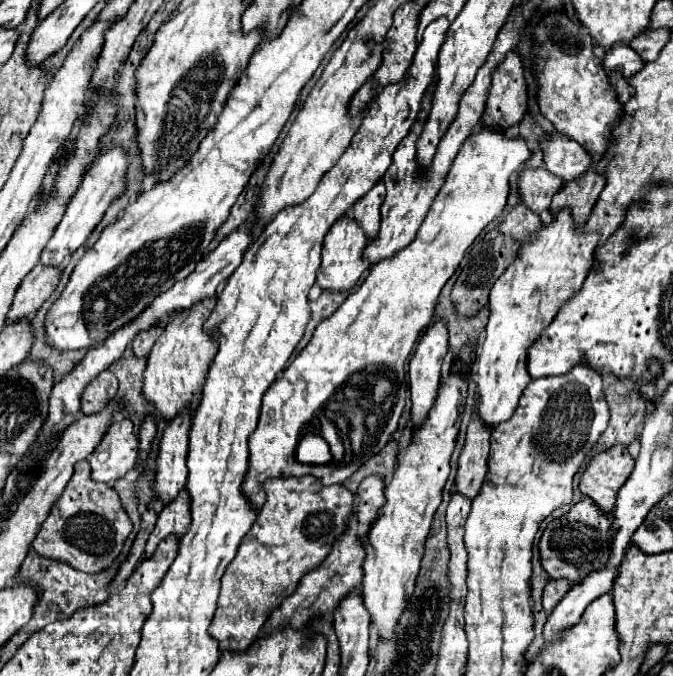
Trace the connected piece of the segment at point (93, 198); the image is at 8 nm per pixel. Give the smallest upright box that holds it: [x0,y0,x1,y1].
[40,149,126,267]

